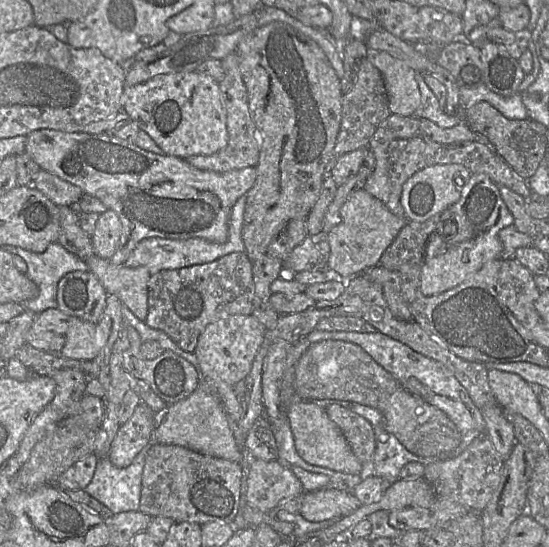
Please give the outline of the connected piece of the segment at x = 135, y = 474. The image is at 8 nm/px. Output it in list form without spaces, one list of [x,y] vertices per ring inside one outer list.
[[[152,438],[127,467],[116,467],[108,456],[100,457],[93,478],[84,490],[113,514],[138,511],[145,460],[148,450],[155,443]]]

